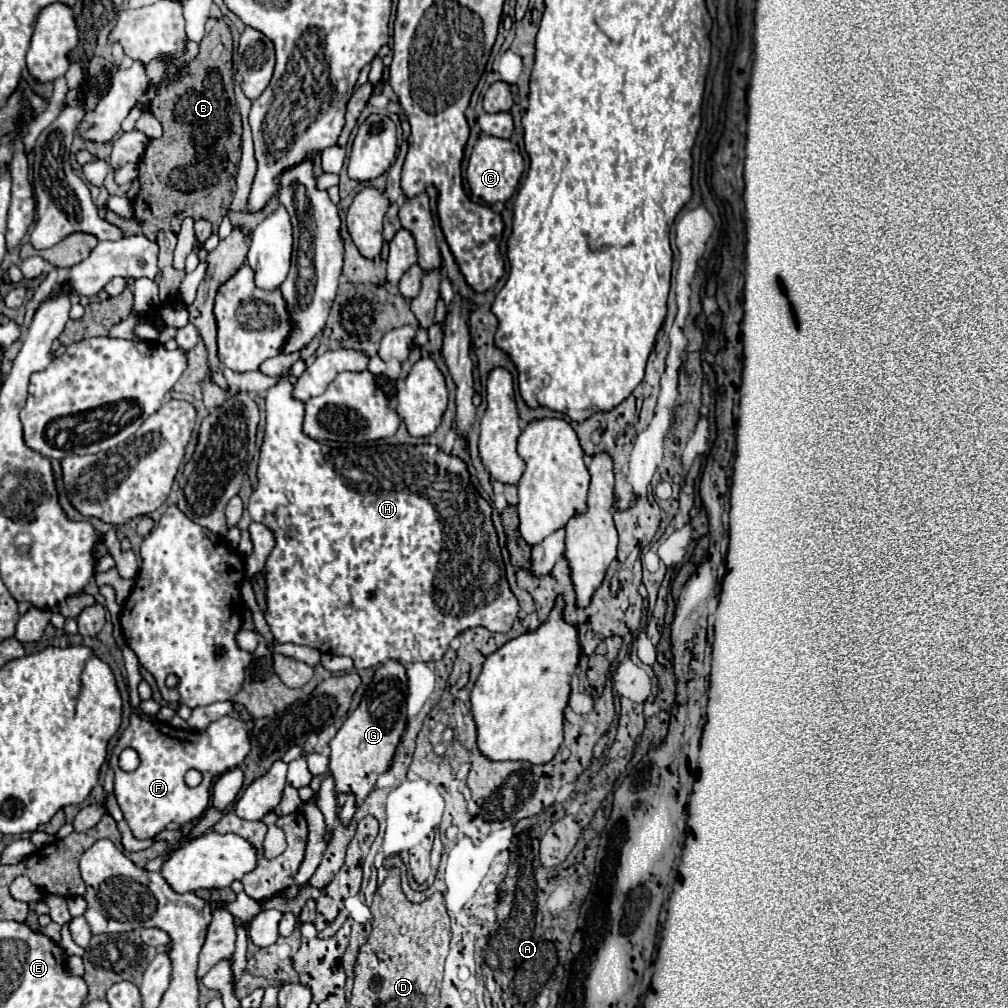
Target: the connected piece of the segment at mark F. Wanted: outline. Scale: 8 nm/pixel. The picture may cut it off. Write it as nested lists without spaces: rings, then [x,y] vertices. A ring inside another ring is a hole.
[[[131,713],[129,727],[121,733],[117,745],[111,751],[109,765],[115,771],[113,793],[129,823],[135,839],[149,839],[161,833],[169,823],[185,825],[203,817],[209,807],[209,791],[213,781],[243,763],[249,755],[249,737],[245,723],[237,715],[225,715],[213,721],[203,733],[175,729],[163,721],[147,721]],[[125,747],[133,747],[139,753],[139,767],[133,773],[125,773],[119,765],[119,753]],[[189,769],[201,771],[203,779],[197,787],[185,785],[185,773]]]

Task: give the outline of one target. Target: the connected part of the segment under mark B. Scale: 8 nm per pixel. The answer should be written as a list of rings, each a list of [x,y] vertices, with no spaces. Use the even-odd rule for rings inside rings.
[[[209,19],[207,35],[199,43],[197,57],[177,77],[169,77],[157,85],[157,97],[149,103],[149,111],[163,125],[159,139],[149,139],[145,155],[139,163],[139,193],[131,201],[133,215],[121,219],[111,209],[105,219],[117,225],[125,237],[145,235],[155,241],[159,231],[179,231],[177,213],[211,223],[213,233],[227,215],[233,193],[235,175],[241,159],[241,115],[233,93],[231,65],[231,33],[221,19]]]

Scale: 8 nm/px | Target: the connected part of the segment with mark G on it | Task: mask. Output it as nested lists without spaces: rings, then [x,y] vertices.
[[[389,659],[381,667],[377,667],[373,681],[365,689],[365,695],[359,707],[349,713],[343,721],[337,735],[331,739],[331,757],[329,771],[335,777],[337,793],[355,793],[357,805],[369,795],[375,787],[377,777],[389,767],[401,735],[405,731],[405,697],[407,697],[407,673],[405,667]]]

